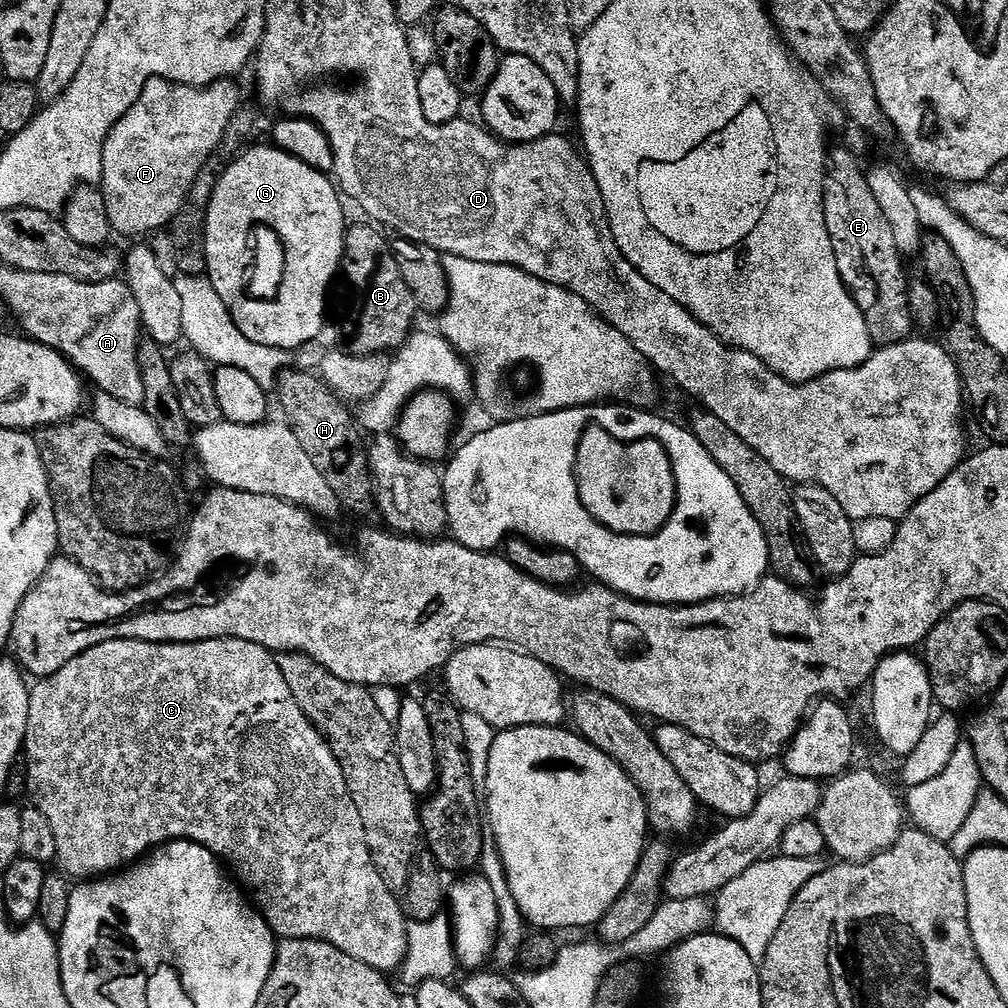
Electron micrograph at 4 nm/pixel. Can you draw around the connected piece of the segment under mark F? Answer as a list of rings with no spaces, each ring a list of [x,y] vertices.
[[[155,76],[153,80],[148,80],[142,90],[142,94],[134,102],[134,106],[129,112],[108,131],[108,137],[104,143],[104,178],[102,181],[102,191],[106,198],[106,210],[108,211],[108,221],[112,223],[113,233],[124,236],[136,236],[132,238],[144,238],[149,234],[155,234],[167,229],[172,223],[172,219],[182,210],[182,206],[188,201],[188,193],[191,192],[202,166],[214,155],[216,148],[222,142],[222,134],[226,126],[230,126],[230,118],[242,107],[240,92],[235,88],[231,79],[217,80],[215,84],[209,84],[207,88],[191,88],[185,84],[173,84],[171,80],[164,80],[161,76]]]

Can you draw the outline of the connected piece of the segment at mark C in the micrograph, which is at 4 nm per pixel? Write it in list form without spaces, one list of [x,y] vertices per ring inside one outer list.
[[[230,639],[199,640],[196,644],[111,640],[78,654],[78,658],[66,662],[66,666],[54,675],[37,679],[30,691],[28,729],[22,749],[23,759],[28,761],[26,792],[29,797],[32,795],[31,803],[35,808],[46,814],[50,830],[54,830],[54,843],[58,845],[55,863],[61,864],[69,877],[100,878],[131,865],[151,852],[154,846],[167,844],[169,840],[193,840],[214,853],[234,876],[236,871],[239,887],[247,893],[277,937],[325,940],[350,954],[350,958],[385,974],[395,973],[403,964],[408,952],[408,924],[401,901],[397,893],[390,891],[386,882],[382,882],[382,874],[378,874],[374,866],[366,846],[366,830],[362,830],[362,818],[358,818],[358,806],[354,806],[350,798],[338,758],[334,758],[327,740],[313,726],[310,718],[302,714],[298,702],[294,702],[294,694],[290,694],[290,686],[286,686],[286,678],[282,678],[276,656],[268,649],[254,642]]]

